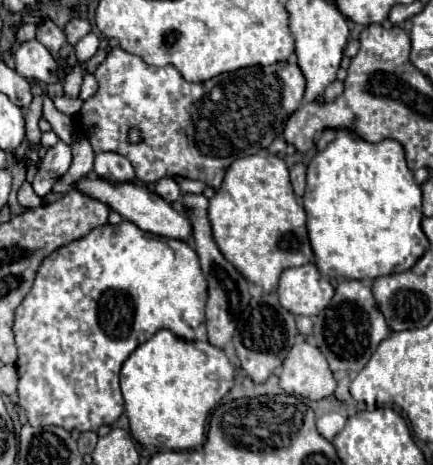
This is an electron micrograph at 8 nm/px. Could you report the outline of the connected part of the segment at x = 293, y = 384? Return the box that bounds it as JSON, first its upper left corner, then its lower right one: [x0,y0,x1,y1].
[280,341,336,401]

